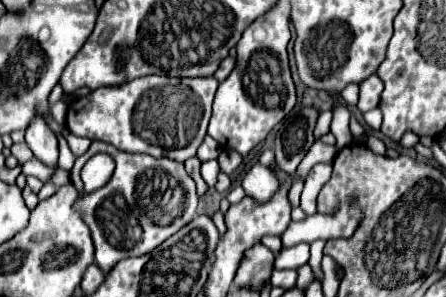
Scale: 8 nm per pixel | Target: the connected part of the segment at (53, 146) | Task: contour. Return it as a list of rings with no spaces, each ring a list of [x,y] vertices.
[[[36,114],[36,118],[32,118],[32,122],[28,124],[26,144],[40,162],[48,166],[54,166],[58,162],[58,138],[50,130],[44,114]]]

